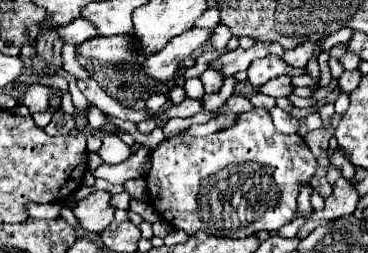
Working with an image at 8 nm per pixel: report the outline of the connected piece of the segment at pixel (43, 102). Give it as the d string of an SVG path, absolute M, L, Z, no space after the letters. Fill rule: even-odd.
M30 84L27 86L23 104L30 110L30 114L45 112L49 109L50 88L39 84Z

